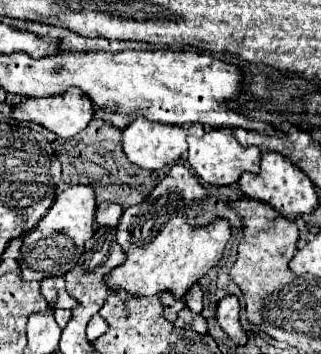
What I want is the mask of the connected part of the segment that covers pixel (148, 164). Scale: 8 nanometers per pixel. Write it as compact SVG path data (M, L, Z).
M137 118L123 130L123 150L129 162L145 170L159 170L185 154L185 138L187 132L181 126Z

